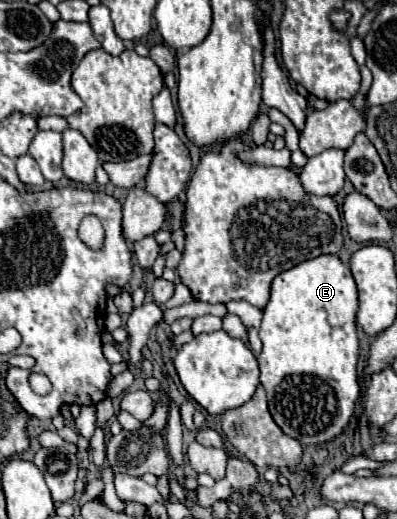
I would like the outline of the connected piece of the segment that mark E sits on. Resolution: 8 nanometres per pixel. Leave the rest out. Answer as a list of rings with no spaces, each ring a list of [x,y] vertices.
[[[321,255],[309,259],[277,275],[271,285],[271,299],[263,309],[263,321],[259,327],[259,337],[263,341],[263,349],[257,357],[261,369],[261,385],[267,391],[273,421],[283,429],[283,433],[295,437],[303,445],[321,445],[333,441],[343,433],[351,415],[355,413],[355,401],[359,399],[359,381],[357,381],[359,337],[355,327],[355,315],[357,315],[355,279],[337,255]]]

